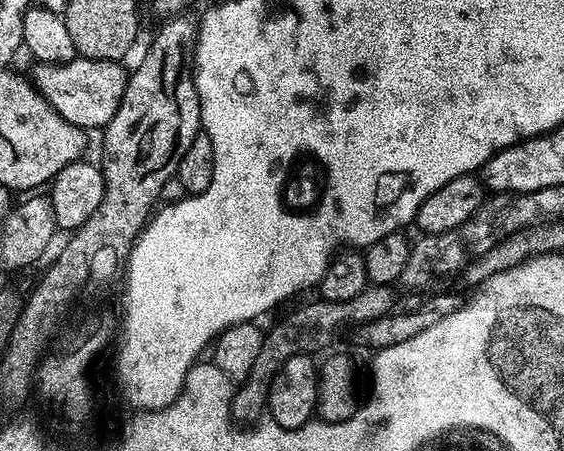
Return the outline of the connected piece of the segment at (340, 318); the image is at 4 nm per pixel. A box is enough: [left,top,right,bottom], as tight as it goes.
[231,283,396,423]

